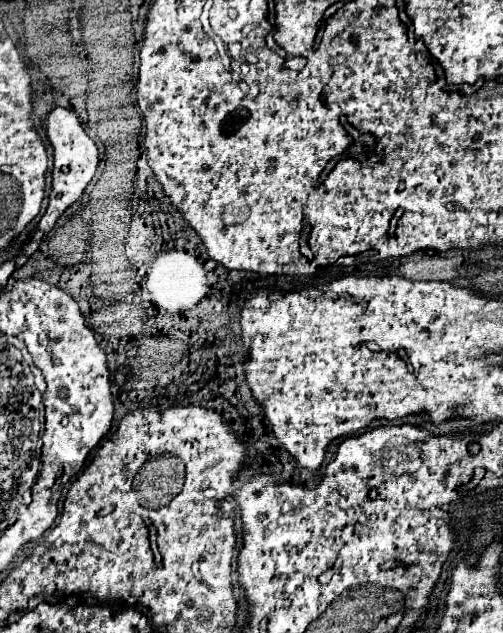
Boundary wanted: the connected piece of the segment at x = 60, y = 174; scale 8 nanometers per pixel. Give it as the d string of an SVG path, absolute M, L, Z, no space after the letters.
M55 108L47 120L47 136L53 144L53 156L55 156L55 168L53 168L53 188L51 188L51 196L49 196L49 206L47 212L43 214L41 222L37 224L37 229L48 233L57 222L57 218L71 206L75 204L83 190L87 188L87 184L93 180L97 164L99 164L99 150L97 144L85 134L81 120L77 118L75 112L65 110L65 108Z

